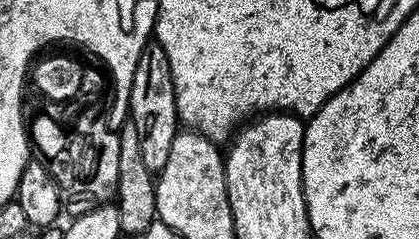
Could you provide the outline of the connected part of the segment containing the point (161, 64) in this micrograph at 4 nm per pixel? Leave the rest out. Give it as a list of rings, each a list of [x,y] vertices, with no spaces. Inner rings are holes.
[[[150,41],[139,57],[133,88],[130,90],[128,111],[130,121],[137,127],[145,166],[153,174],[158,174],[163,170],[168,159],[172,140],[179,132],[177,127],[179,117],[176,112],[175,85],[172,82],[168,56],[157,41]]]

